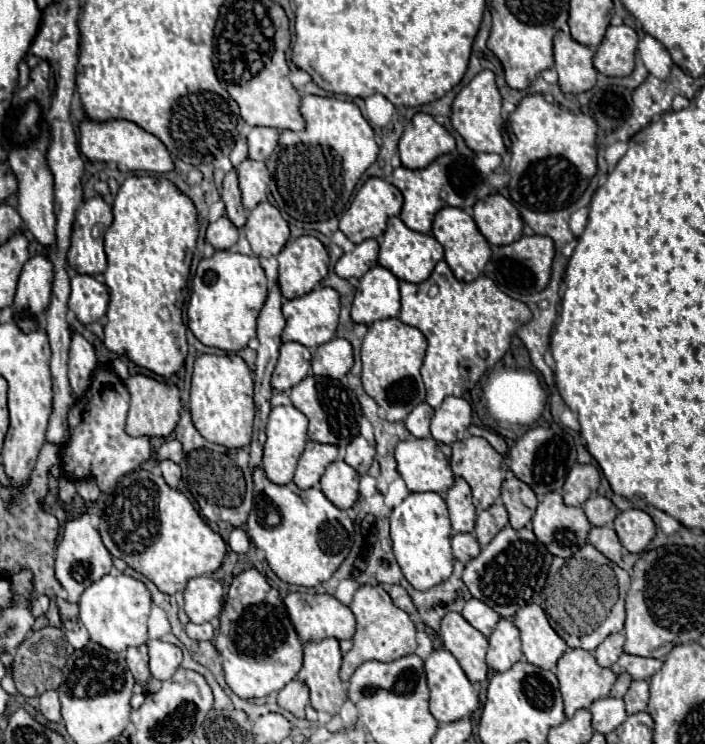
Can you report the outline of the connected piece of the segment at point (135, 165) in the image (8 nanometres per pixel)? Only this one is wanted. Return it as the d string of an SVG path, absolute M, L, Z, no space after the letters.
M123 119L107 123L81 123L81 153L91 161L113 161L119 171L151 171L151 173L169 173L175 169L175 163L167 147L151 133L143 131L139 125Z

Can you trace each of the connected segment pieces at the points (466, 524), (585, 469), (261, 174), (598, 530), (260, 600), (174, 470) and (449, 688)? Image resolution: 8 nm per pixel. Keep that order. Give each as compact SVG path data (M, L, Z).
M457 477L453 487L445 493L449 507L449 519L455 533L471 533L475 525L475 507L471 501L471 489L465 479Z
M577 463L569 471L567 481L563 485L563 499L565 499L565 503L573 505L573 507L581 507L589 499L589 495L593 491L597 491L599 481L601 481L601 475L599 475L597 467Z
M245 159L237 167L239 175L239 189L243 195L243 207L251 211L255 205L259 205L267 197L267 183L265 183L265 163Z
M591 527L589 531L589 543L599 549L607 559L613 563L621 563L621 543L617 539L617 533L609 527Z
M249 569L233 579L219 621L221 627L215 637L215 647L223 659L225 681L235 695L241 699L265 697L281 691L295 679L303 663L301 641L285 613L279 593L259 571Z
M163 461L159 467L161 467L163 479L167 481L167 485L175 489L179 485L179 481L181 481L181 469L179 469L179 465L175 465L173 461Z
M435 649L427 659L425 659L425 673L427 673L427 685L431 691L429 697L429 709L431 715L439 723L451 723L457 719L463 719L471 715L479 707L479 697L469 679L465 677L463 669L459 667L457 659L447 651L447 649Z

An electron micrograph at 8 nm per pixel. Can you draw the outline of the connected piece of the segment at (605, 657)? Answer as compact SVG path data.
M615 633L615 635L609 635L597 649L595 649L595 659L601 667L611 667L623 653L623 643L625 643L625 637L621 633Z

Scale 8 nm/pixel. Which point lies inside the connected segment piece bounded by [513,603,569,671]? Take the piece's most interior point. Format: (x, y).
(542, 646)

